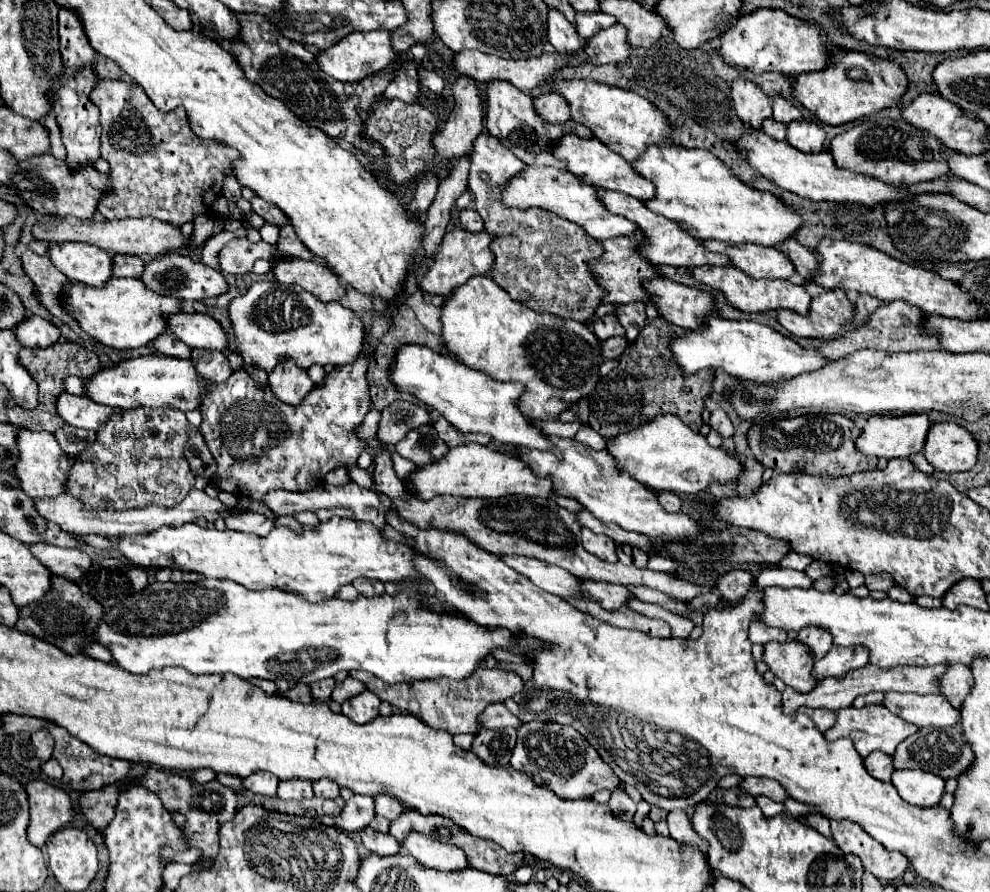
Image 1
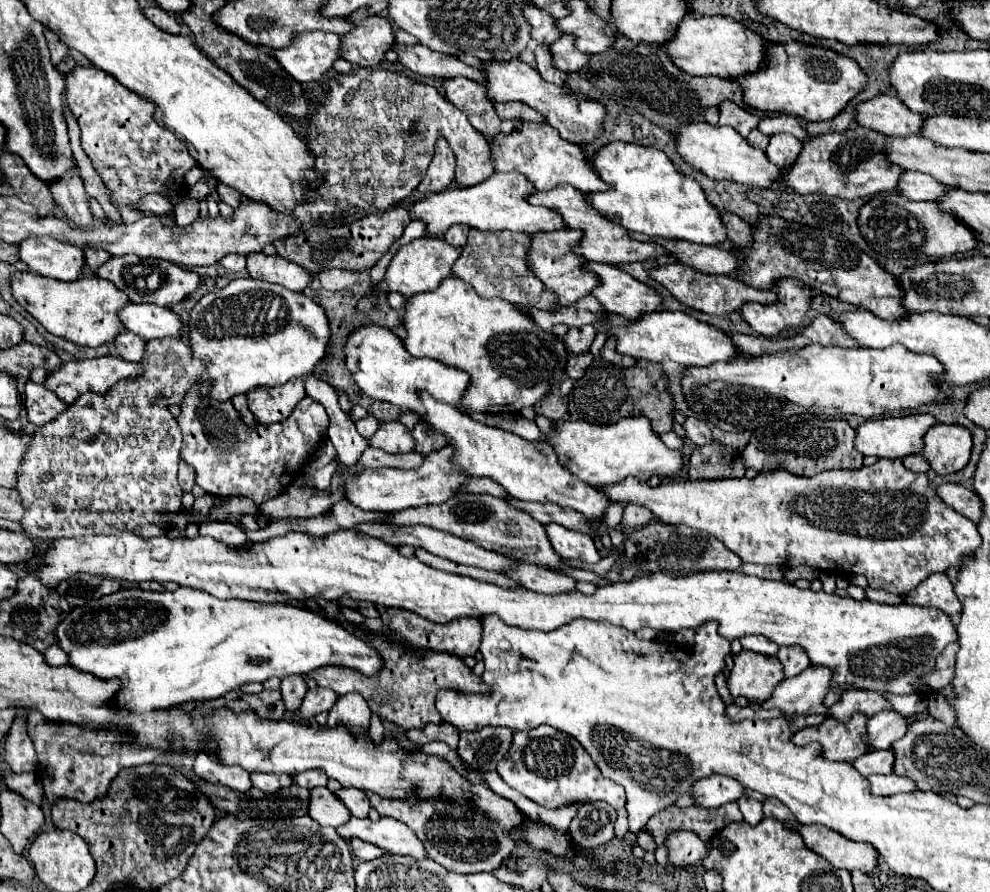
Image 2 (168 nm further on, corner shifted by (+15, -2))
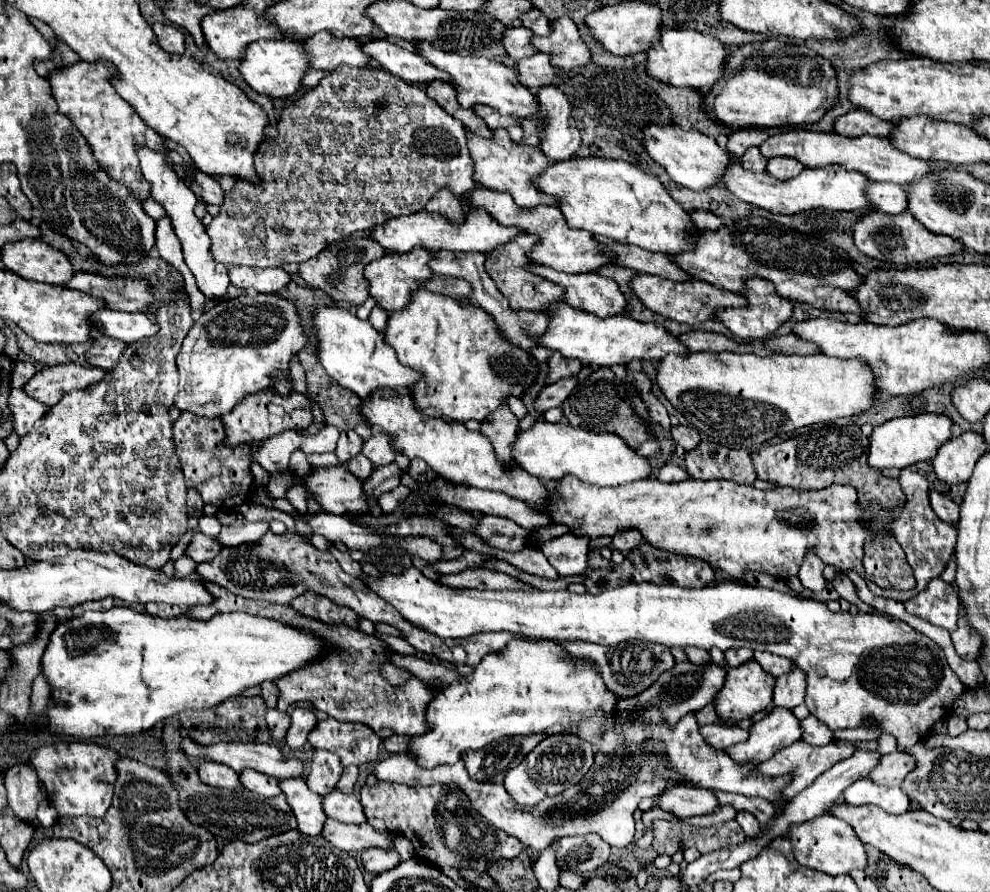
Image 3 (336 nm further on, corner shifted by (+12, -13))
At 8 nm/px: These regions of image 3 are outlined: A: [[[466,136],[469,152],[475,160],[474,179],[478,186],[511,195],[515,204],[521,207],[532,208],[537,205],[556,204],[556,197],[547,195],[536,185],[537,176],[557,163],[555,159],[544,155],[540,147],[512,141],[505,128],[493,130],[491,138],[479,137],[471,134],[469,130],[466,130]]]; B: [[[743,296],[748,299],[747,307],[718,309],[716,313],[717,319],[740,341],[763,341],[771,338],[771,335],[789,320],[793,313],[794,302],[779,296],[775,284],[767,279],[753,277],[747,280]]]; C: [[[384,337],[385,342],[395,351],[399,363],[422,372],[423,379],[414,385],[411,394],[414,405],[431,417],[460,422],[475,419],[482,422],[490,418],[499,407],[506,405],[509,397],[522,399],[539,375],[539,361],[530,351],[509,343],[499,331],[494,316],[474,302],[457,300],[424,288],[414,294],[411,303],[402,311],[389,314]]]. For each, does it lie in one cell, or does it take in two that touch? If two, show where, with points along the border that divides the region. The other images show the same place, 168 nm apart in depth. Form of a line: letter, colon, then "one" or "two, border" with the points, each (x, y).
A: one
B: one
C: one

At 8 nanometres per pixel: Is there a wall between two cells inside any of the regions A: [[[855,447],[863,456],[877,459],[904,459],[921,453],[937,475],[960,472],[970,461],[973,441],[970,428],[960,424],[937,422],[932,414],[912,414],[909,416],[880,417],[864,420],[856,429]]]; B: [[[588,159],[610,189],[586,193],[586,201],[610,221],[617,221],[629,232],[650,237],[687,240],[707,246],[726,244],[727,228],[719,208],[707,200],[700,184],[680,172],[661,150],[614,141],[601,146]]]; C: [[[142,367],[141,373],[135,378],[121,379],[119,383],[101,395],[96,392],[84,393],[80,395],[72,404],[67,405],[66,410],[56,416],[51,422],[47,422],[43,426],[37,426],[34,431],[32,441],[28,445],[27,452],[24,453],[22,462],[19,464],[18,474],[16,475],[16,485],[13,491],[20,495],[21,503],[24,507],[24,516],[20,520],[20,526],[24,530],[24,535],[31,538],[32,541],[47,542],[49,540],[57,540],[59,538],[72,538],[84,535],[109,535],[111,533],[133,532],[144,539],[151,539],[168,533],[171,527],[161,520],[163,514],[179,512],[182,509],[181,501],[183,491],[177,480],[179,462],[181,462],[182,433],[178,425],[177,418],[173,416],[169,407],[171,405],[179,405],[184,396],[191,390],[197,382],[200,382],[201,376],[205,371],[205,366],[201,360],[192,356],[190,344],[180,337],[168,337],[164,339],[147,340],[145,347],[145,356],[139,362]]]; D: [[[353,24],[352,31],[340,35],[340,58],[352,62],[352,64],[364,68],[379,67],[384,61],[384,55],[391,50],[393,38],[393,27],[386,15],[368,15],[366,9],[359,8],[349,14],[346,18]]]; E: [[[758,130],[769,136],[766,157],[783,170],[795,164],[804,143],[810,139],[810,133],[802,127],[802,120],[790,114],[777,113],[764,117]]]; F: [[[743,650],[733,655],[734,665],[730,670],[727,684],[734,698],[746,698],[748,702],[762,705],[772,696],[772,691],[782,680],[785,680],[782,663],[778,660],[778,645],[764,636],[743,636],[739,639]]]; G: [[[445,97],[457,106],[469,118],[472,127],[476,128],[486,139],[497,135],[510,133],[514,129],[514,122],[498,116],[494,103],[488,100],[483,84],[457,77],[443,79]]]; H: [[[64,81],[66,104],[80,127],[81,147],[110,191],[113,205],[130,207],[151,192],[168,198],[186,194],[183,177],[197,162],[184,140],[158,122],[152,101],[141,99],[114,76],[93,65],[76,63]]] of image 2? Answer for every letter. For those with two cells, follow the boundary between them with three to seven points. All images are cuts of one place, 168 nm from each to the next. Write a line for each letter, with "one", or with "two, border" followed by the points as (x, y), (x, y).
A: two, border (937, 423), (924, 434), (921, 452)
B: one
C: one
D: one
E: two, border (769, 137), (774, 133), (785, 132), (793, 135), (802, 145)
F: two, border (743, 649), (760, 654), (776, 657)
G: one
H: one

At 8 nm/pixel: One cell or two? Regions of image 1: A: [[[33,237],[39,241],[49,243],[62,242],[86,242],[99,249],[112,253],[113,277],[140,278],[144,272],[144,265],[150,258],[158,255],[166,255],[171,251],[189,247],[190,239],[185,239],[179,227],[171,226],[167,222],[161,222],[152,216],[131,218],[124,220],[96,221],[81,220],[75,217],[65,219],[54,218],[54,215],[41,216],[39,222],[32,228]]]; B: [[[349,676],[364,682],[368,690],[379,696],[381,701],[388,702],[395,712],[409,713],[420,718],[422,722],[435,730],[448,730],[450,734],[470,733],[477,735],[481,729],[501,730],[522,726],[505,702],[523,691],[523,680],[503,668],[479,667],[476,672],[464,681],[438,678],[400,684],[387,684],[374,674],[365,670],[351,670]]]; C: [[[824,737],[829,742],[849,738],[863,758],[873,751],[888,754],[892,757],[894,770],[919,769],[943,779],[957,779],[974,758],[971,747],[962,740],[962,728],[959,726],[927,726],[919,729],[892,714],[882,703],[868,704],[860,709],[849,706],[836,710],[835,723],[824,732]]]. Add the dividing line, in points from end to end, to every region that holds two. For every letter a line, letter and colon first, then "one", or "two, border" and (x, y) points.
A: two, border (112, 255), (114, 253), (134, 254), (142, 256), (146, 260)
B: two, border (504, 703), (497, 702), (489, 705), (480, 714), (477, 720), (482, 728)
C: two, border (919, 731), (903, 739), (896, 746), (892, 756)

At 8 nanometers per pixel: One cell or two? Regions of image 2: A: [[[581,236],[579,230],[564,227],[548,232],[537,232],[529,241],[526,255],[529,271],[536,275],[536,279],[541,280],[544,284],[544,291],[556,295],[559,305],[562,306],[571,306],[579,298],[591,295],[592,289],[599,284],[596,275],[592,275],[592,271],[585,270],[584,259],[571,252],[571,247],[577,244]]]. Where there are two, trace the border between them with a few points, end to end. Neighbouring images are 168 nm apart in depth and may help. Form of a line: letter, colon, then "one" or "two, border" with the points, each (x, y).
A: one

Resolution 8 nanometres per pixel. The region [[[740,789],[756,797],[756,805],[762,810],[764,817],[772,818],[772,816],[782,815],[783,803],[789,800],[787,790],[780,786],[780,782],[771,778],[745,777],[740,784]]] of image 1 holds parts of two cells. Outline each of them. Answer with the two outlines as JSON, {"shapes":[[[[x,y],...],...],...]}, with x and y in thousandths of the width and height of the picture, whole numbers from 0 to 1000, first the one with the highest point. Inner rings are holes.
{"shapes":[[[[753,871],[747,879],[747,885],[752,889],[757,889],[760,893],[775,892],[783,899],[793,900],[797,897],[795,886],[788,881],[788,877],[784,877],[779,872],[774,871]]],[[[775,892],[764,893],[764,902],[770,908],[772,916],[780,917],[780,915],[792,911],[791,900],[783,899],[779,895],[775,895]]]]}

